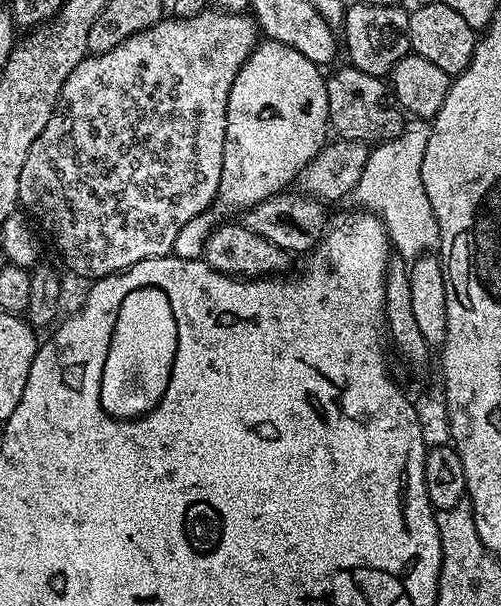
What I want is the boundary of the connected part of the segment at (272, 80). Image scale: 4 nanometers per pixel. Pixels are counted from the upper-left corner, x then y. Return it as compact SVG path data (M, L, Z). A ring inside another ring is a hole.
M258 42L247 57L243 69L231 85L227 101L227 133L223 145L223 173L219 181L219 203L225 207L244 209L259 201L282 194L289 182L296 180L301 171L316 157L327 142L325 131L330 130L329 106L327 105L326 76L321 75L318 64L307 61L303 53L295 53L282 43Z

